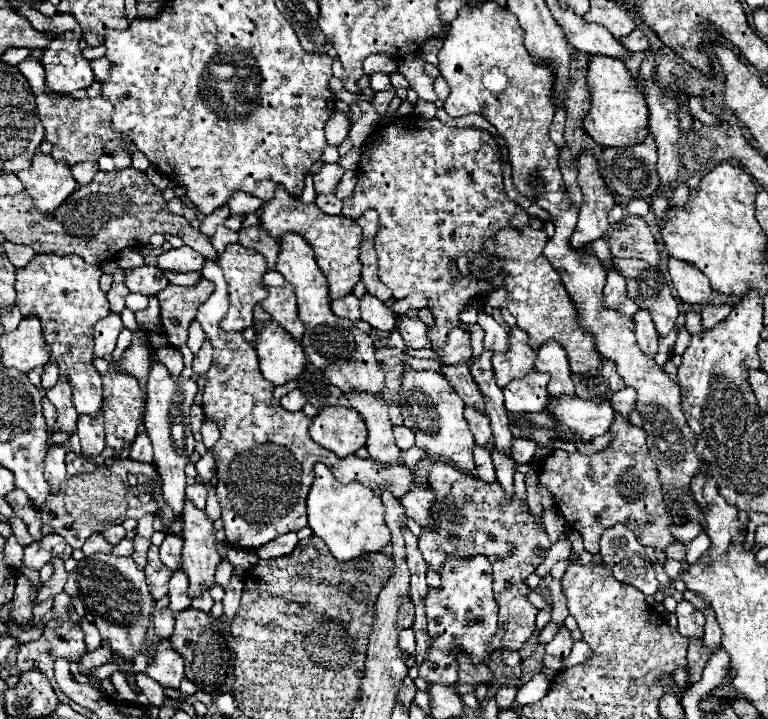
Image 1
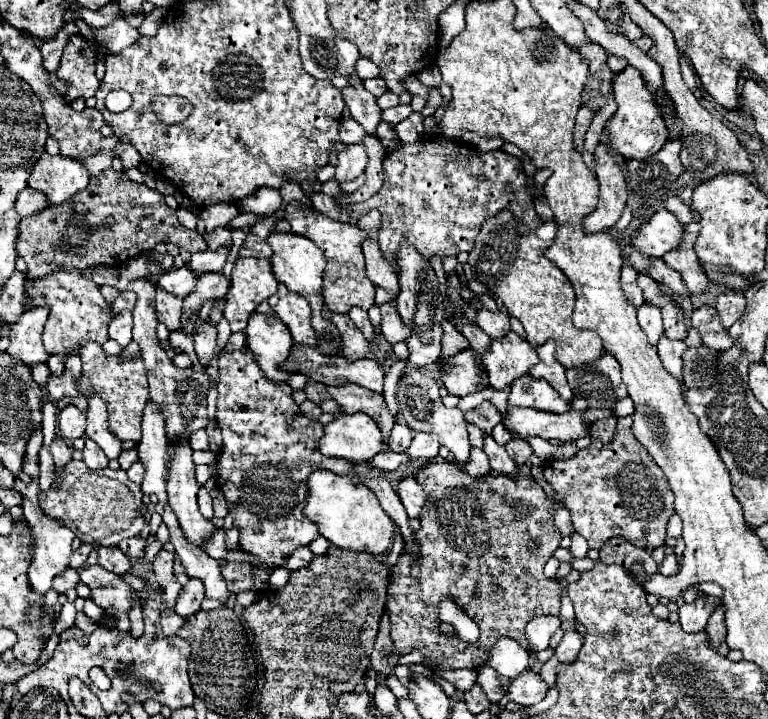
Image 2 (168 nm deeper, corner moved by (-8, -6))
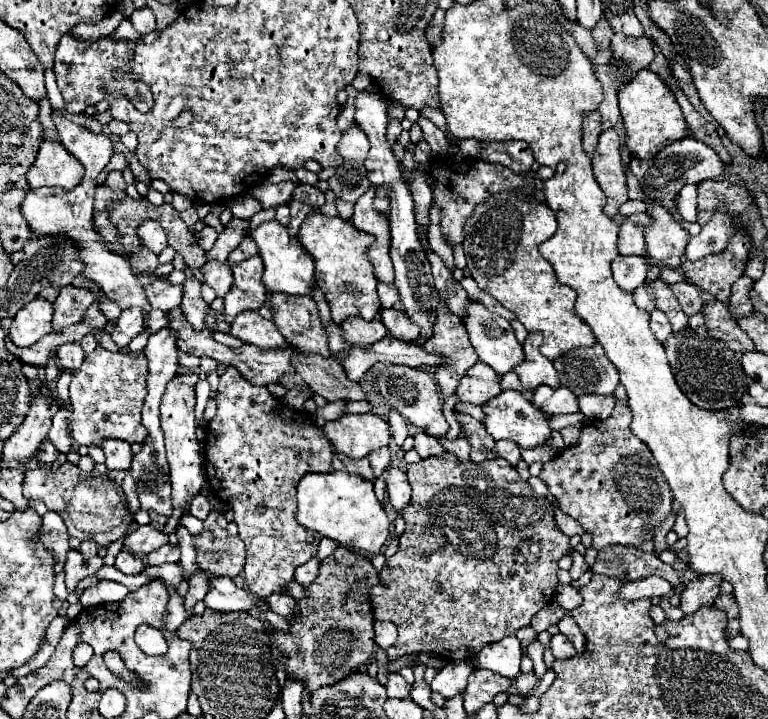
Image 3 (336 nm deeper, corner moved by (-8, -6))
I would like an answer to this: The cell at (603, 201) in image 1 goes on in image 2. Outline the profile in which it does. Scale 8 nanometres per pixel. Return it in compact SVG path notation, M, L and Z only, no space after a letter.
M602 144L596 148L596 178L600 182L598 208L590 212L582 224L588 234L608 232L620 220L628 198L624 172Z

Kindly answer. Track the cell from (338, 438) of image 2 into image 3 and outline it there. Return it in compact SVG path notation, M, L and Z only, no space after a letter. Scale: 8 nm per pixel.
M372 412L344 414L340 420L324 426L322 430L336 452L346 454L348 458L364 458L372 450L390 444L388 422Z

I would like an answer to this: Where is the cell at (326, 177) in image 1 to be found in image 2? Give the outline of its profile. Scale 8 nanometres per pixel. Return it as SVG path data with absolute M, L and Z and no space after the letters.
M362 144L348 146L344 152L338 154L338 164L336 164L334 180L338 184L342 184L342 182L350 182L350 180L358 178L364 172L366 162L368 162L368 158L366 158L366 152L364 152Z

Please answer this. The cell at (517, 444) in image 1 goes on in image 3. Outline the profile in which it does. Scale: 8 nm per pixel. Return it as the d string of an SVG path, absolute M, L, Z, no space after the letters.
M500 440L500 442L496 442L496 454L500 458L508 460L512 466L516 466L520 462L520 448L516 448L512 440Z

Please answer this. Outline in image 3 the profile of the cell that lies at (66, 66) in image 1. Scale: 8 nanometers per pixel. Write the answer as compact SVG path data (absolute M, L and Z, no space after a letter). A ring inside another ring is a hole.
M64 34L58 42L56 50L56 62L54 62L54 74L58 80L58 88L62 92L66 110L70 114L82 114L86 106L96 106L100 100L112 96L126 96L138 112L148 112L154 104L150 88L128 74L128 62L132 60L134 50L128 48L128 40L114 40L112 36L98 38L98 40L80 40L72 34ZM118 82L126 82L126 88L122 90Z

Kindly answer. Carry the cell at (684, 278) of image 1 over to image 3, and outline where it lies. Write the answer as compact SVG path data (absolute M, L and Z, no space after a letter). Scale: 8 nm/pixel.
M644 200L646 214L652 222L646 226L646 250L648 256L662 262L664 266L680 266L682 252L690 240L690 234L680 228L678 222L672 220L666 208L662 208L656 200Z

